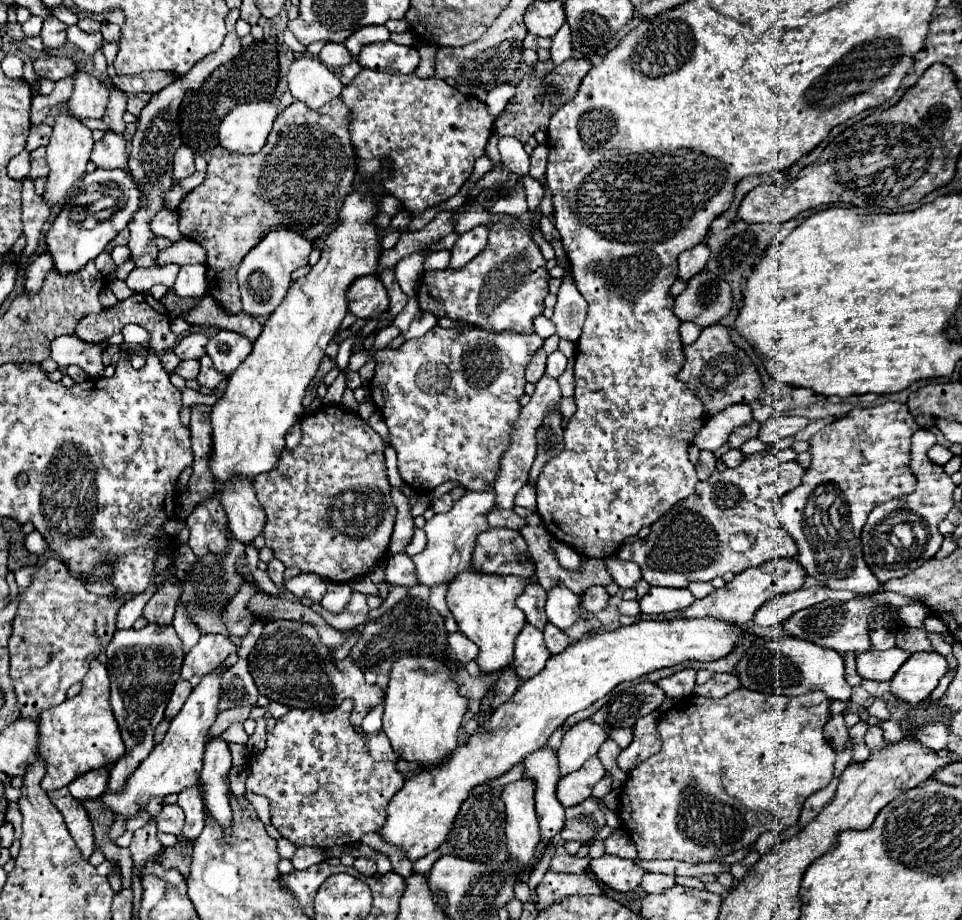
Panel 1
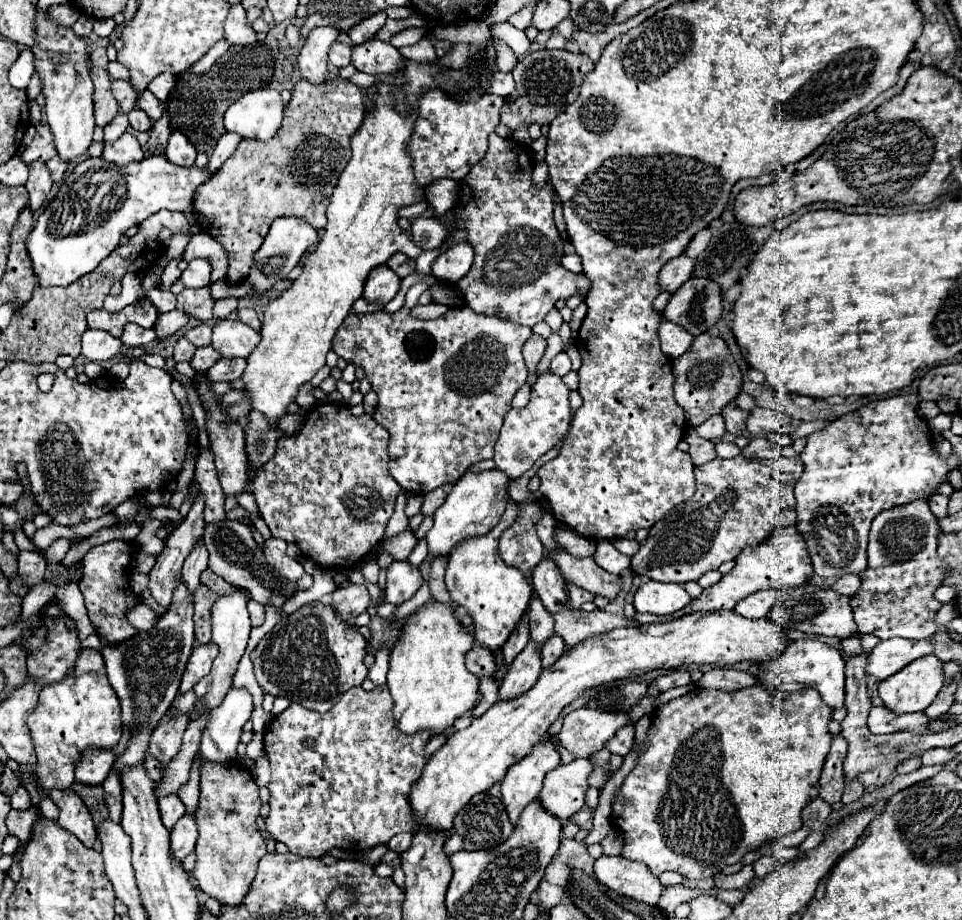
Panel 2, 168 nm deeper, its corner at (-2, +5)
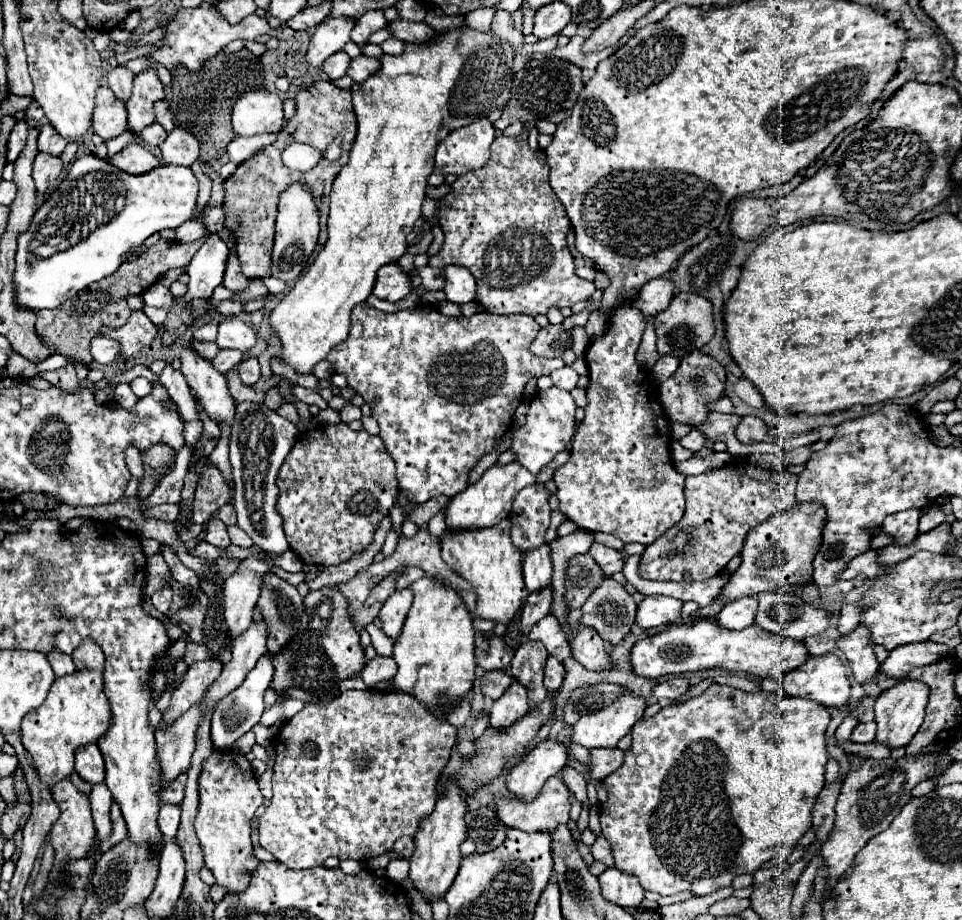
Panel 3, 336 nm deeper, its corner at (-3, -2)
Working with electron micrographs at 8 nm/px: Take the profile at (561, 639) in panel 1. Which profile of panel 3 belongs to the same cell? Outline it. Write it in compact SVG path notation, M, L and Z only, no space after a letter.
M549 656L547 664L545 664L545 688L547 688L547 692L549 694L557 692L561 688L563 678L565 678L563 664L555 656Z

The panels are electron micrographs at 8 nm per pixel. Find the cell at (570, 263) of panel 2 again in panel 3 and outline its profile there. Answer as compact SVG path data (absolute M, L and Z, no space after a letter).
M583 260L583 262L577 262L575 274L577 274L577 276L581 276L581 278L585 278L585 280L595 280L597 270L595 270L587 260Z

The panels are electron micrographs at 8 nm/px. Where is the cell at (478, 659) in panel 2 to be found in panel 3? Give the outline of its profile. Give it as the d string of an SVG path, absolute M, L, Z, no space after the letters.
M489 670L481 678L481 690L487 698L497 700L511 686L511 682L513 682L513 678L509 678L509 674L505 670Z

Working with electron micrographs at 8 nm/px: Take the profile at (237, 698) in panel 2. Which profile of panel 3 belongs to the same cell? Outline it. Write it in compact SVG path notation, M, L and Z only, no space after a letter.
M265 654L257 662L257 666L247 674L245 682L215 706L213 720L211 720L211 740L213 740L213 746L217 750L231 750L235 740L239 736L243 736L245 732L249 732L261 720L261 714L265 710L263 694L269 688L271 678L273 678L273 666L271 666L271 660L269 660L269 654Z

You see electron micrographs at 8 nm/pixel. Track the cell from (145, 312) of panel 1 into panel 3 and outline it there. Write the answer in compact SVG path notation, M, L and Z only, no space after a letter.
M133 310L129 320L123 326L119 326L115 330L105 326L101 330L101 334L119 342L119 348L121 348L119 354L121 356L133 356L141 348L145 348L145 346L149 346L153 342L153 338L157 336L157 330L155 330L153 322L147 318L145 312Z

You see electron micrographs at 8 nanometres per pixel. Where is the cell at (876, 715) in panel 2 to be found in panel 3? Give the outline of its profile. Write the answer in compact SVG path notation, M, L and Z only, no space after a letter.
M865 722L855 726L851 742L873 742L873 740L875 740L875 722Z

